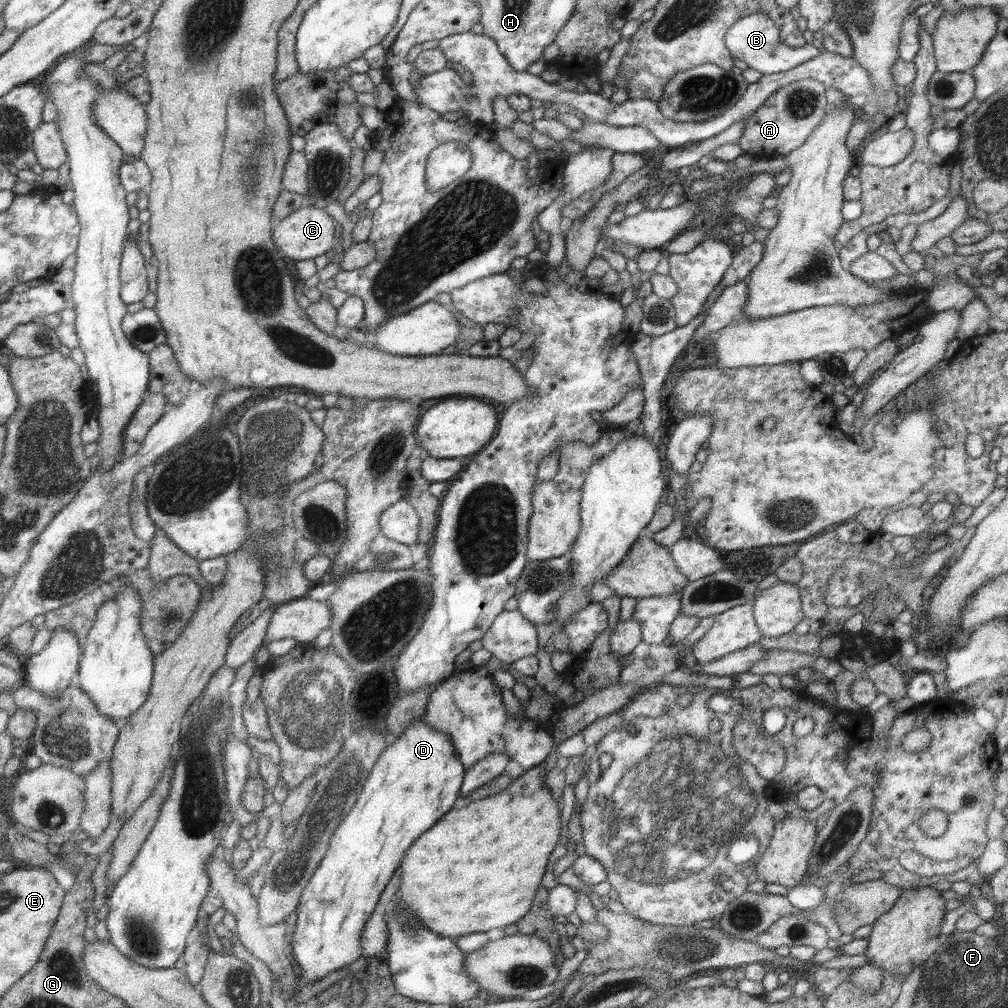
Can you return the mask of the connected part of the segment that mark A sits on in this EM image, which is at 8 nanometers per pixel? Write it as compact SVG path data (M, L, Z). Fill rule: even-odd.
M814 78L793 80L785 86L779 86L743 120L744 130L737 144L743 153L753 155L757 161L787 155L811 135L815 125L823 119L827 106L822 82Z

